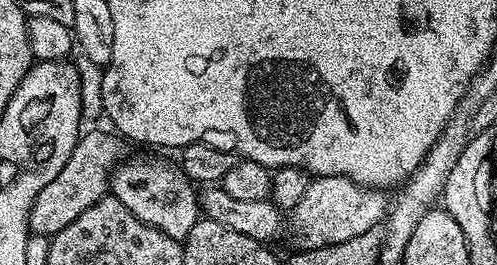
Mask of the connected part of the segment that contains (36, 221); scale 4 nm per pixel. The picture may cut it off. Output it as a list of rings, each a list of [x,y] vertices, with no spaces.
[[[112,131],[88,132],[78,139],[75,150],[71,150],[67,166],[63,166],[63,170],[55,174],[55,179],[39,190],[39,198],[29,211],[29,231],[32,235],[52,238],[63,230],[63,226],[71,226],[83,210],[95,206],[95,202],[102,200],[110,191],[113,169],[126,159],[126,141]]]

